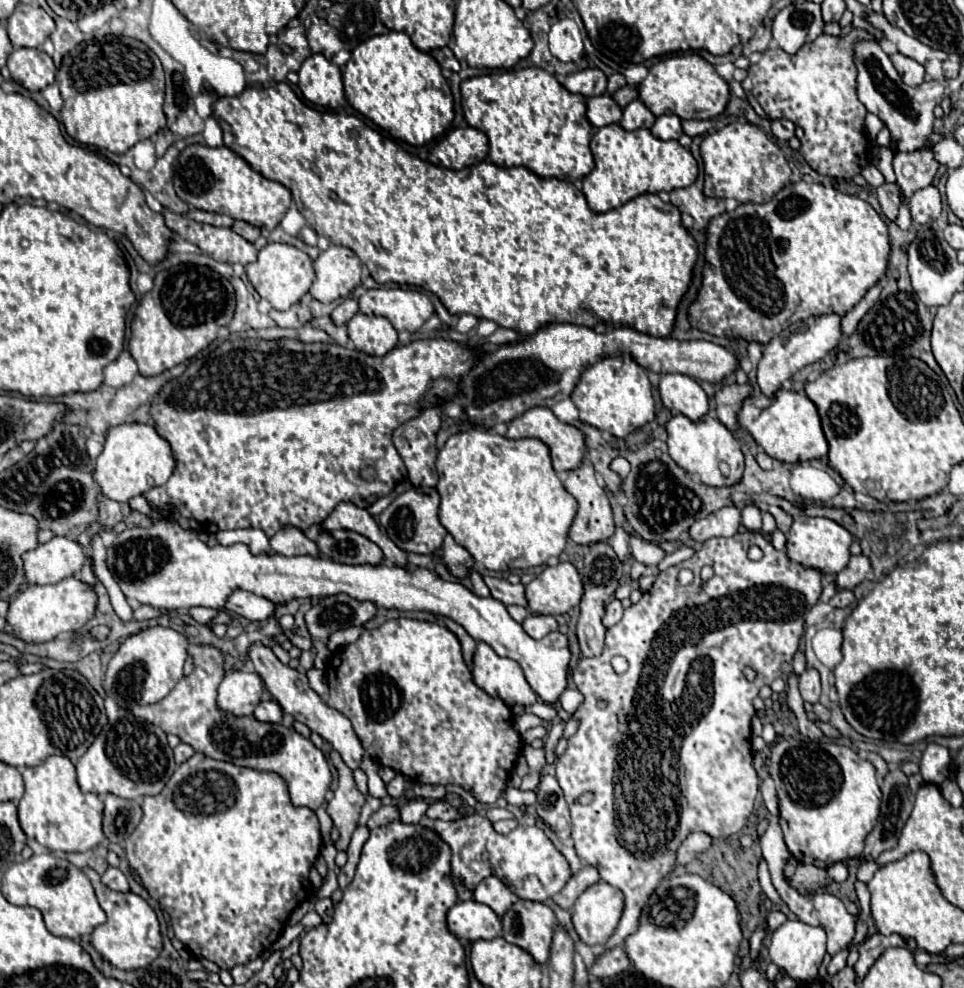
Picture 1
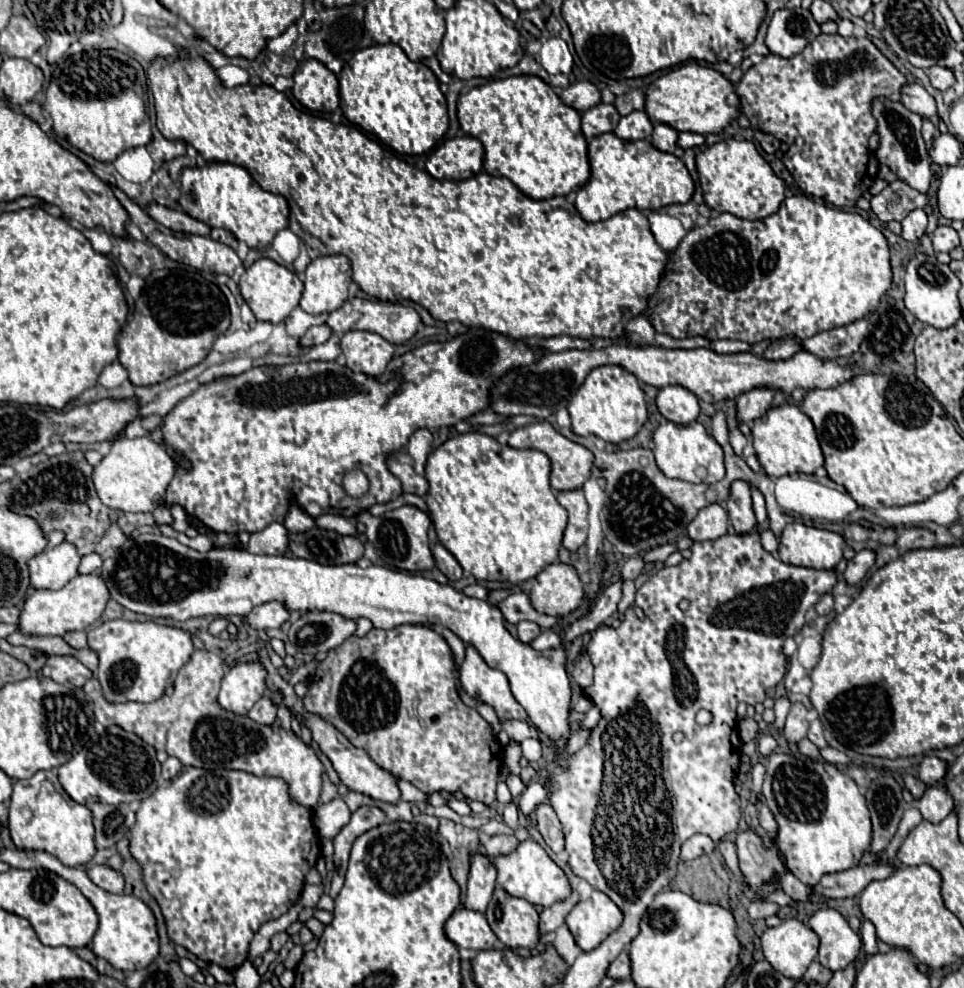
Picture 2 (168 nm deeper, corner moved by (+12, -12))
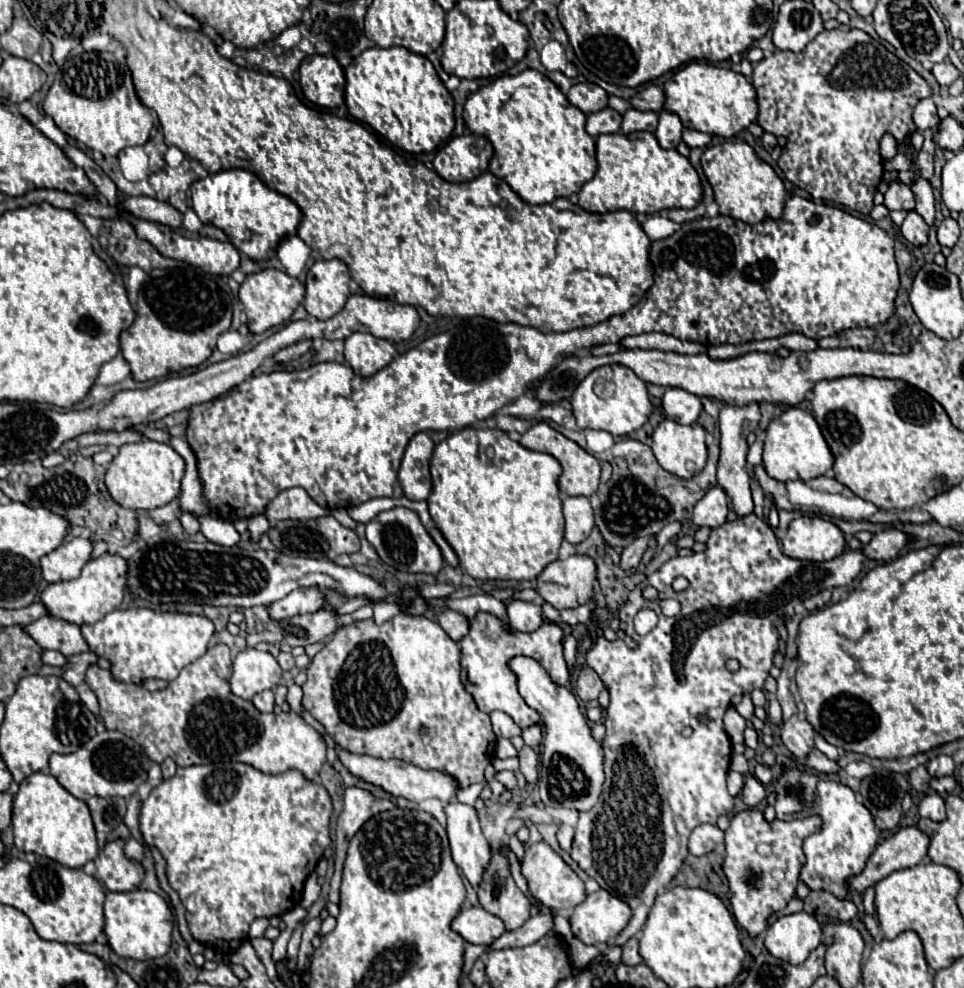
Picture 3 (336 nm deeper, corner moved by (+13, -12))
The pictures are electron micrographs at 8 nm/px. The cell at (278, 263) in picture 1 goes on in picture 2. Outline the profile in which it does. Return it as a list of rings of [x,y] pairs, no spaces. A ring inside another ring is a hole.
[[[263,257],[245,269],[245,273],[239,279],[239,289],[243,299],[251,307],[253,315],[257,317],[257,321],[281,323],[299,305],[299,299],[303,293],[303,281],[287,267]]]

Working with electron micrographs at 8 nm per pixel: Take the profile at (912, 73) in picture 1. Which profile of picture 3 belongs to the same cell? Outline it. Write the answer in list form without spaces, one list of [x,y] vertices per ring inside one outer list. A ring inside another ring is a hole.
[[[928,97],[928,99],[922,99],[916,109],[914,109],[914,123],[918,127],[918,131],[926,131],[926,129],[936,129],[940,119],[936,115],[936,105],[934,101]]]

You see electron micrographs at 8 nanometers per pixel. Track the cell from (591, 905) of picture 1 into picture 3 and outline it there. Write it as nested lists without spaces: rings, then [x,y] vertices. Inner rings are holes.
[[[580,868],[580,871],[582,871],[584,875],[580,875],[578,871],[575,871],[575,873],[584,881],[587,897],[584,903],[580,903],[580,905],[574,909],[574,913],[572,913],[572,917],[570,917],[572,933],[574,933],[580,941],[584,941],[586,945],[598,945],[598,947],[602,947],[602,945],[614,941],[614,937],[628,925],[628,921],[630,921],[630,917],[632,917],[632,909],[630,909],[622,899],[618,899],[618,897],[610,895],[606,889],[602,889],[584,870]]]

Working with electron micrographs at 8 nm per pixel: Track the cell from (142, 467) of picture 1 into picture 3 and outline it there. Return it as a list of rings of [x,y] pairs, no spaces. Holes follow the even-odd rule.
[[[138,441],[122,445],[106,471],[106,487],[116,503],[128,509],[156,509],[180,495],[180,481],[184,477],[184,459],[166,443]]]

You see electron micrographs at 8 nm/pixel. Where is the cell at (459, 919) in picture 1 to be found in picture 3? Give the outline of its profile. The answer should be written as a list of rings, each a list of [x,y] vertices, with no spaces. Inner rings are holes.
[[[482,907],[462,909],[460,915],[454,919],[452,929],[462,935],[468,943],[476,945],[490,945],[506,931],[502,919],[494,917],[492,913],[486,913],[486,909]]]

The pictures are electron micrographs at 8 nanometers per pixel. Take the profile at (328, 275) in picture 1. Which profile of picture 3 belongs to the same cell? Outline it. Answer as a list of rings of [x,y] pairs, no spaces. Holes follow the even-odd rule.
[[[340,259],[316,261],[306,277],[304,307],[316,319],[334,317],[350,297],[350,273]]]

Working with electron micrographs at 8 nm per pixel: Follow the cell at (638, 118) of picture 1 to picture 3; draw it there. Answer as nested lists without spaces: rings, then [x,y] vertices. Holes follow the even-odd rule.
[[[628,109],[624,113],[622,121],[622,133],[634,133],[634,131],[650,131],[654,133],[658,127],[658,113],[652,111],[638,111],[638,109]]]

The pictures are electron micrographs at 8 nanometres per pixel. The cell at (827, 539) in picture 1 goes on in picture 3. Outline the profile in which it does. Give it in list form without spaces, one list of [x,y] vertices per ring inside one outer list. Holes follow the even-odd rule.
[[[802,515],[794,519],[782,539],[784,553],[792,559],[806,561],[828,561],[844,553],[844,533],[832,523],[818,515]]]

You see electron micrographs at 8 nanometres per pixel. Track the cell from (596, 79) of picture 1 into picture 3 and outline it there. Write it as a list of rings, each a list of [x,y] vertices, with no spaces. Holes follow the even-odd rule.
[[[576,83],[568,91],[568,101],[590,115],[608,107],[608,93],[594,83]]]

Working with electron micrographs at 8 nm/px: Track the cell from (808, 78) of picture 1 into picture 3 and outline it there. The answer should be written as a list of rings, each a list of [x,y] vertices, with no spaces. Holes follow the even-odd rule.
[[[860,29],[822,31],[802,53],[776,49],[754,67],[752,83],[760,101],[758,125],[768,133],[784,135],[788,139],[778,163],[786,179],[808,191],[814,201],[826,201],[826,195],[832,193],[832,203],[844,205],[862,215],[872,211],[874,195],[882,181],[882,135],[890,133],[896,139],[898,151],[902,151],[902,141],[916,133],[912,121],[914,105],[932,95],[932,87],[924,77]]]

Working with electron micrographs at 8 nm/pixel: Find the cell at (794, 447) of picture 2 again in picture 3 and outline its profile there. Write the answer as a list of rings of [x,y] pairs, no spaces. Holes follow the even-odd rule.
[[[788,407],[778,419],[770,421],[764,439],[764,469],[776,481],[810,481],[824,475],[834,465],[834,455],[822,437],[816,419],[800,407]]]

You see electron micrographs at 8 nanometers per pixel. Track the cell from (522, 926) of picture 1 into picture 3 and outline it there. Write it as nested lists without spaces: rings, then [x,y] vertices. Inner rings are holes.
[[[506,847],[490,849],[490,865],[484,869],[482,883],[478,887],[480,905],[498,915],[506,929],[518,929],[530,917],[530,901],[516,887],[510,875],[510,861],[506,857]]]

